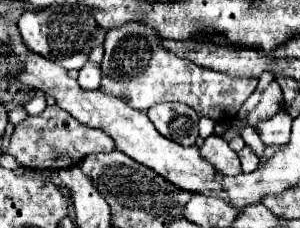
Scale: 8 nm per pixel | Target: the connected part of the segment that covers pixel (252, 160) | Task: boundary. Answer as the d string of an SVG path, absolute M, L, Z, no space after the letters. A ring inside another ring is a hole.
M244 147L240 153L238 153L238 157L240 157L240 161L242 161L242 171L244 173L250 173L250 171L254 171L256 167L258 167L258 157L248 149L248 147Z

